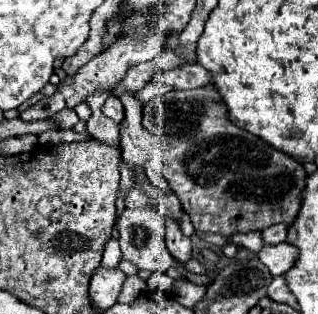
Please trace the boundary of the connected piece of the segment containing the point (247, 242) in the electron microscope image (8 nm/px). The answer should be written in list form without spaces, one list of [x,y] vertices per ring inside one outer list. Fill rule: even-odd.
[[[255,231],[253,233],[237,233],[228,237],[227,243],[233,243],[258,253],[263,247],[261,233],[261,231]]]

